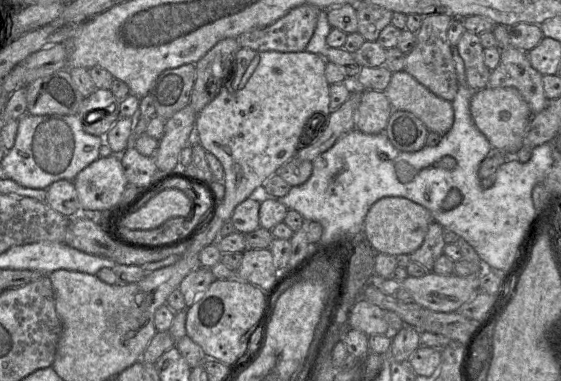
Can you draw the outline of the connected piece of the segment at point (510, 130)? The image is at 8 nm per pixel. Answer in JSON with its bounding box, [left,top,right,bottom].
[470,87,533,154]

